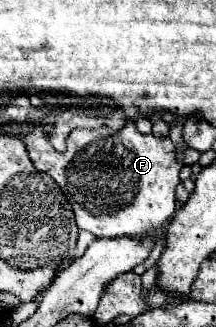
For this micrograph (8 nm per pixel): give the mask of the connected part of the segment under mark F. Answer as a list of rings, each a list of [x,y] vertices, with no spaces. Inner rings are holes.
[[[127,120],[121,130],[113,130],[109,126],[101,126],[95,130],[71,130],[67,136],[65,152],[57,152],[51,142],[49,134],[43,126],[27,124],[27,132],[21,132],[21,140],[27,146],[27,154],[39,172],[49,174],[63,194],[67,196],[69,204],[75,212],[75,222],[81,230],[91,232],[97,238],[119,238],[131,236],[141,238],[153,234],[163,228],[173,218],[175,212],[175,188],[181,182],[179,170],[183,162],[177,160],[179,148],[169,136],[155,136],[155,134],[141,134],[133,120]]]

